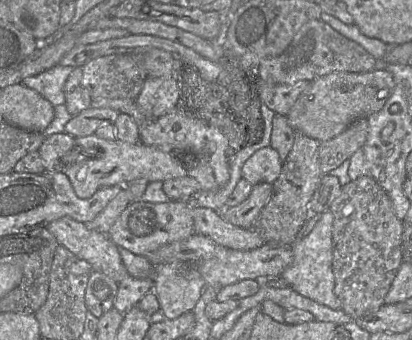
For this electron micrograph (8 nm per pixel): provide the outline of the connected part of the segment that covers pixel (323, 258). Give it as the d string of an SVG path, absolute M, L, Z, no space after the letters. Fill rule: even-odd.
M331 210L322 213L313 230L303 239L297 240L292 248L293 263L281 274L287 286L302 296L310 298L331 309L340 310L341 302L334 293L335 278L332 270L333 261L333 223Z

